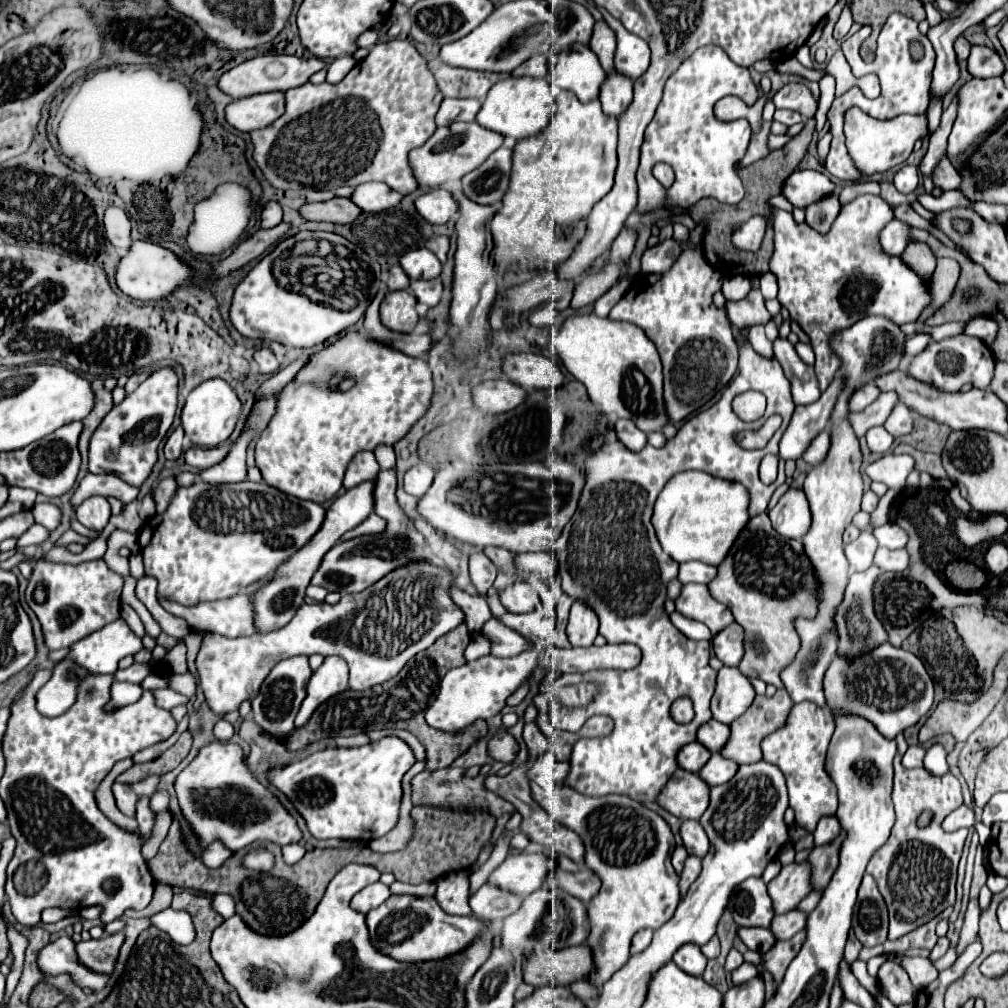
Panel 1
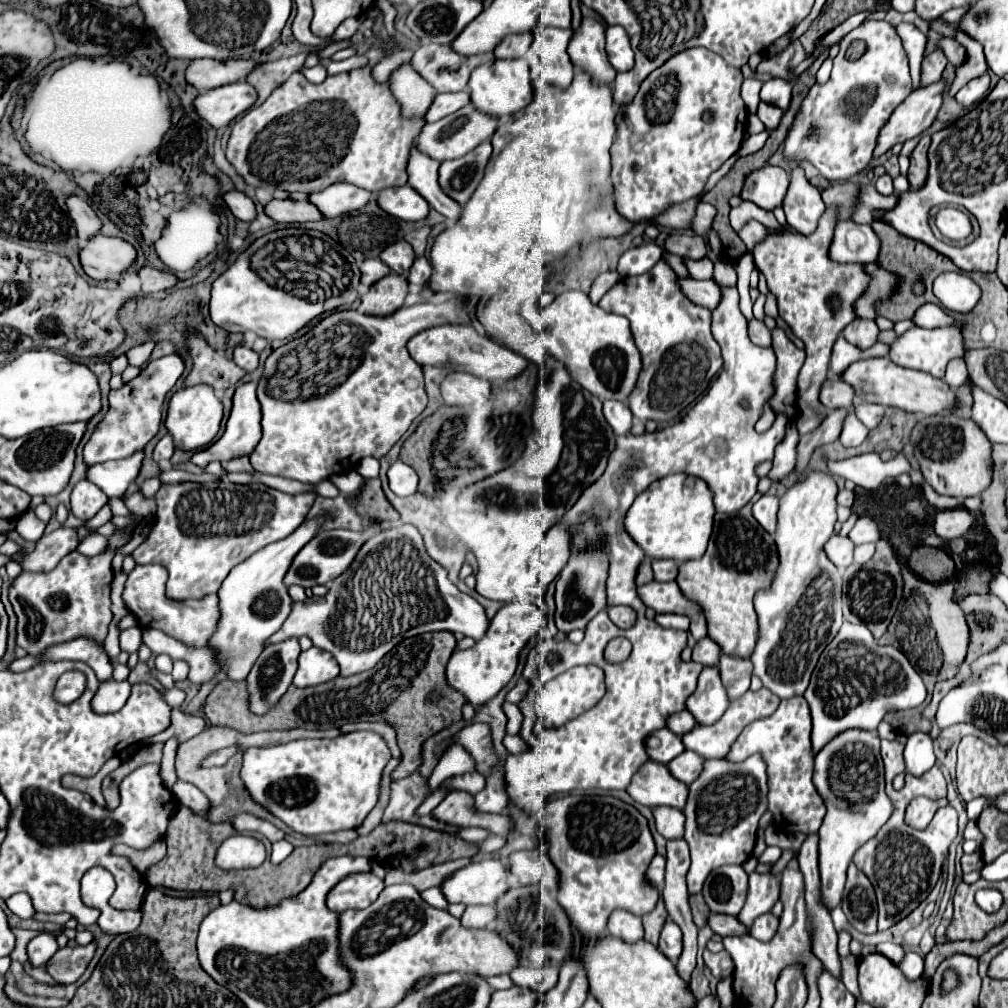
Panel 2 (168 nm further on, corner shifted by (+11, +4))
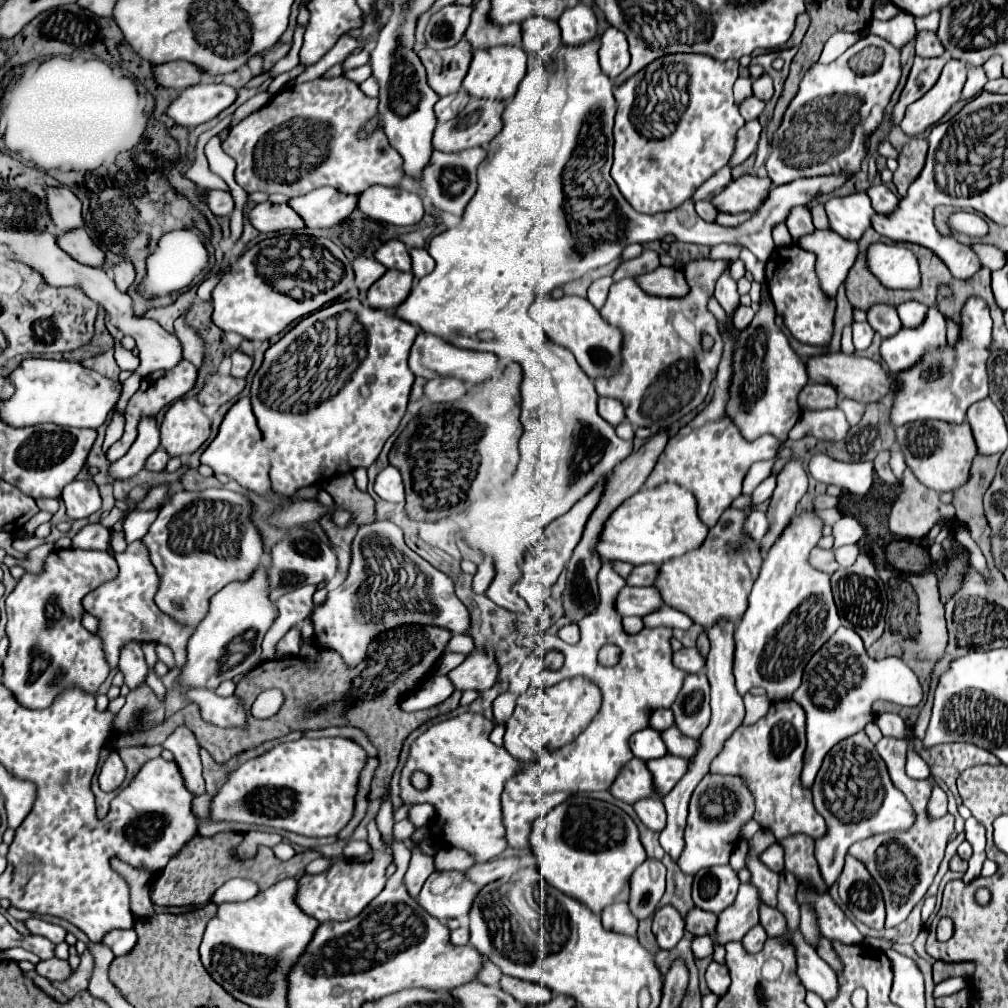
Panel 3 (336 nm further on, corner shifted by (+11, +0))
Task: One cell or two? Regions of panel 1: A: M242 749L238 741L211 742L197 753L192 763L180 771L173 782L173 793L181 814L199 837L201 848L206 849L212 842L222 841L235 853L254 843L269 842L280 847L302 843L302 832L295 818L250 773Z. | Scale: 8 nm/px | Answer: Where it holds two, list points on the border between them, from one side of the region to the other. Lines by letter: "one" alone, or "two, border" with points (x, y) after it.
A: one

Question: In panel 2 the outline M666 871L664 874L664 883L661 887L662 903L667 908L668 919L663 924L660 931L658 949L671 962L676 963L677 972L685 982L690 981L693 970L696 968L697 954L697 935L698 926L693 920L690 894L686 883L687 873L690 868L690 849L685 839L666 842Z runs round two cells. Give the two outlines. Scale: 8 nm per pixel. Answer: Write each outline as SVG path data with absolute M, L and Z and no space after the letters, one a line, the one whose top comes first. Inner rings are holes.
M685 839L668 841L666 843L666 871L664 874L664 883L661 887L661 899L665 908L667 908L668 920L675 922L682 930L683 953L679 957L679 960L677 960L676 967L681 978L689 983L692 972L696 968L696 954L698 949L698 926L695 925L695 921L693 920L689 900L690 894L686 883L687 873L690 868L690 849Z
M668 919L662 927L658 949L671 962L677 963L677 960L683 953L682 930L675 922Z

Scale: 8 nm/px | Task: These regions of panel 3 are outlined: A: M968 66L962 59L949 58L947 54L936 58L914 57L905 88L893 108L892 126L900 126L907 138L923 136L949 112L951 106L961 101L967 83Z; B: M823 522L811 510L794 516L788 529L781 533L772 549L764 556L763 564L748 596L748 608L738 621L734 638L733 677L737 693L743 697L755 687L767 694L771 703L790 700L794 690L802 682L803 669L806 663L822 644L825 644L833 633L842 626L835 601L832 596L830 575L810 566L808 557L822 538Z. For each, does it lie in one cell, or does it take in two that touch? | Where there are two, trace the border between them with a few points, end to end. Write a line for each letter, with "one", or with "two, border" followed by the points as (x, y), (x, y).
A: two, border (949, 58), (944, 64), (936, 82), (905, 110), (899, 123), (900, 125)
B: one

